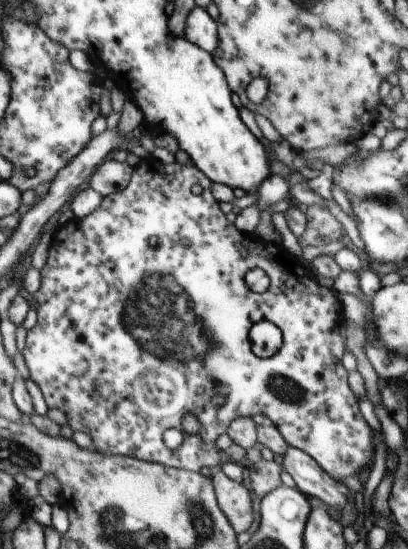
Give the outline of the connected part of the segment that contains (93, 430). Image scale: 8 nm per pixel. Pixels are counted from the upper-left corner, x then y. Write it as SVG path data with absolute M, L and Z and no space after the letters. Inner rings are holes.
M153 155L140 158L138 165L133 168L128 187L103 197L100 205L84 219L74 217L63 227L59 226L56 229L46 264L40 273L40 289L33 295L38 303L35 309L37 323L27 331L26 346L23 350L30 379L40 387L48 407L62 409L66 413L67 424L73 431L82 431L90 435L92 448L96 451L114 457L134 457L142 461L166 464L172 468L210 473L220 466L220 457L217 455L220 448L216 446L216 439L228 431L230 422L242 416L252 418L254 415L262 414L276 425L289 446L310 455L336 481L346 479L349 475L356 476L356 471L364 467L366 461L375 454L372 447L374 433L360 412L359 398L352 391L348 383L349 373L342 366L342 355L346 347L340 328L347 320L339 293L321 286L309 267L288 252L282 244L265 241L254 233L242 233L234 223L228 221L226 214L220 209L219 201L212 195L212 181L193 163L165 164ZM254 268L263 269L270 278L270 287L266 293L254 293L244 283L244 276ZM257 322L273 323L283 335L282 347L267 358L254 355L248 341L250 328ZM215 395L223 396L225 401L213 407L210 400ZM188 413L200 421L200 429L194 435L188 435L182 427L182 417ZM171 428L178 429L183 434L182 445L172 451L163 445L162 440L164 432Z

